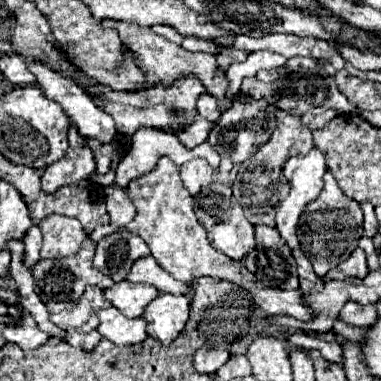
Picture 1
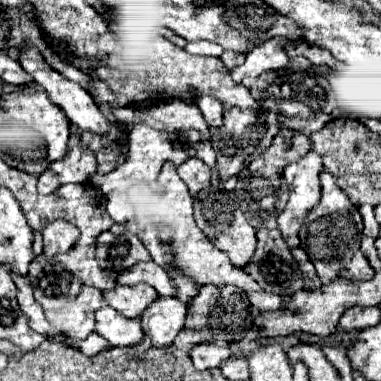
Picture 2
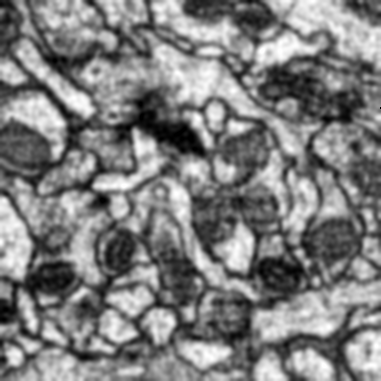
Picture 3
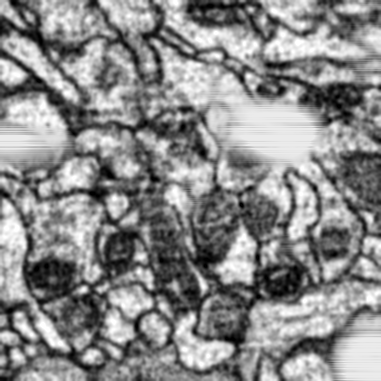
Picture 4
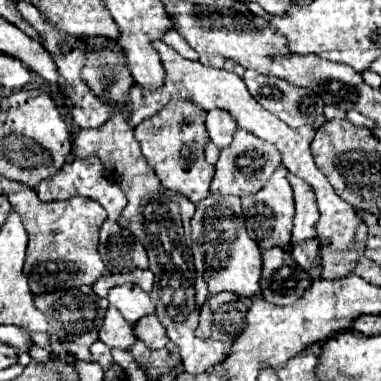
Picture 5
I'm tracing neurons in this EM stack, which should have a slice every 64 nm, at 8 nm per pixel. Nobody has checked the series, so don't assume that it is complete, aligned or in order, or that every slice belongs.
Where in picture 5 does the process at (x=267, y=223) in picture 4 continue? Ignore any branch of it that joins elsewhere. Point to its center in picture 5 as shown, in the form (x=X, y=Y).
(x=269, y=214)

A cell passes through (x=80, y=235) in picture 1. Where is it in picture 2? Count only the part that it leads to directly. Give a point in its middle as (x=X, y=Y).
(x=59, y=238)

